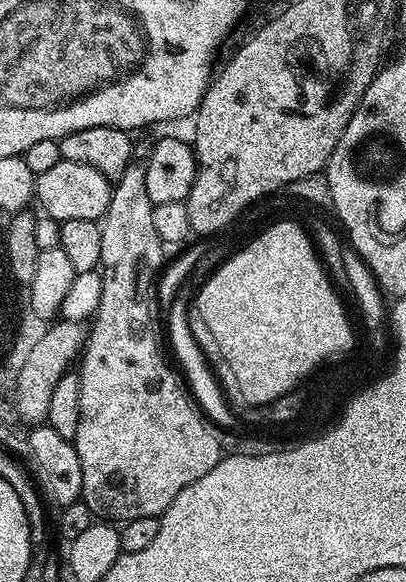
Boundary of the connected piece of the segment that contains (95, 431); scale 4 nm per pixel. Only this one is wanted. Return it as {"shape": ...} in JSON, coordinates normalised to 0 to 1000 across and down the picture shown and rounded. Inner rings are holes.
{"shape":[[[328,275],[315,280],[310,296],[300,296],[296,308],[283,311],[266,363],[256,366],[246,381],[246,397],[251,399],[246,457],[254,469],[249,519],[224,548],[217,586],[207,591],[202,613],[192,622],[197,720],[192,722],[192,742],[182,754],[182,765],[192,777],[192,790],[202,790],[202,859],[224,873],[239,892],[273,893],[286,900],[303,900],[333,890],[382,890],[401,883],[404,875],[429,859],[429,852],[438,852],[438,845],[448,845],[448,838],[478,832],[478,825],[488,825],[498,818],[507,818],[507,811],[517,811],[517,804],[534,801],[547,785],[542,753],[532,747],[534,734],[515,723],[502,706],[493,703],[490,694],[473,682],[473,674],[463,668],[456,651],[436,641],[426,624],[421,620],[414,624],[404,617],[404,601],[394,596],[394,581],[399,588],[399,531],[387,512],[387,486],[409,457],[409,442],[404,443],[409,419],[399,412],[389,412],[389,397],[379,393],[374,357],[374,345],[367,333],[360,332],[360,284],[352,277]]]}

